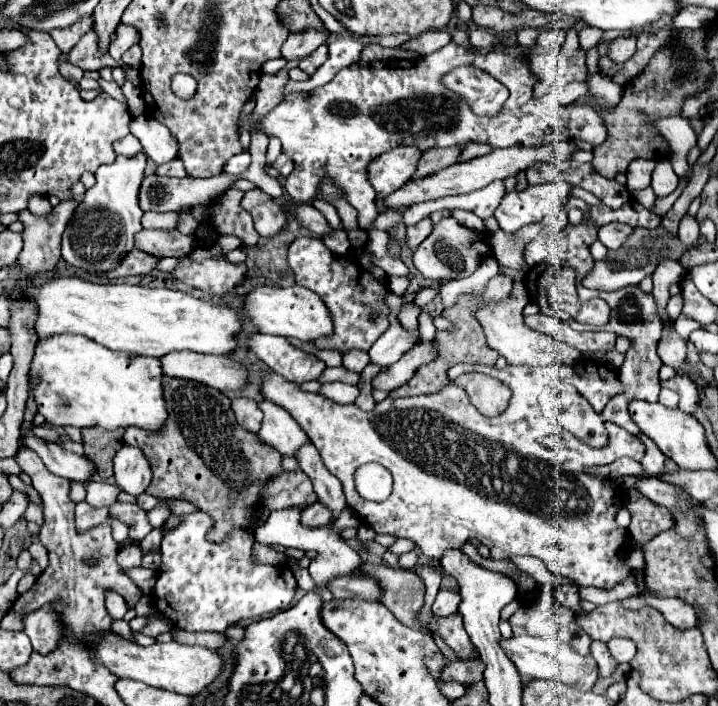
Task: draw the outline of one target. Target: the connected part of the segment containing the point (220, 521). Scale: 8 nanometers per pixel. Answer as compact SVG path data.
M168 376L162 378L162 386L164 386L166 408L168 408L168 420L166 420L164 428L160 428L160 432L144 432L142 428L128 428L126 434L124 434L124 442L142 448L146 460L150 462L150 468L152 468L152 482L150 482L150 486L146 488L146 492L152 494L152 496L158 496L158 498L182 498L182 500L186 500L186 502L192 502L198 510L206 512L206 514L214 520L214 526L210 528L210 532L208 532L206 538L208 538L210 542L216 542L216 544L218 544L218 542L222 542L232 530L242 530L242 528L246 528L250 522L256 520L256 514L264 508L262 502L260 502L264 486L268 484L268 480L272 480L274 476L278 476L280 472L284 472L284 468L282 468L282 456L280 456L280 452L276 452L274 448L270 448L268 444L264 444L262 440L258 440L256 434L252 434L250 430L244 430L240 424L234 424L236 420L234 420L234 412L230 410L230 400L228 400L220 390L208 388L206 384L194 384L192 380L178 380L178 378L168 378Z

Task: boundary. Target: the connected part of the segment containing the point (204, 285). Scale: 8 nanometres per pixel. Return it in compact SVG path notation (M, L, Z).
M180 258L178 266L172 270L172 276L182 280L192 288L200 288L208 294L226 294L242 282L246 266L230 264L224 258L208 258L202 262L190 262Z

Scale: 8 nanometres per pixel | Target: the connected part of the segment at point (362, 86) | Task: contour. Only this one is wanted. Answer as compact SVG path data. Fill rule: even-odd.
M450 42L420 60L354 62L342 68L328 84L314 88L310 94L288 94L258 122L252 112L246 122L238 118L236 124L238 128L248 126L250 132L258 128L268 138L276 136L282 142L282 154L290 156L294 162L294 169L285 182L288 196L294 202L316 200L322 180L332 180L334 186L342 190L342 196L358 210L360 228L368 230L370 236L368 250L372 260L390 276L406 278L406 264L386 254L388 232L370 228L378 210L374 202L376 192L368 184L368 164L382 152L402 144L430 150L470 142L486 142L494 148L508 148L516 144L538 148L540 144L572 140L578 136L592 146L604 142L604 122L590 104L570 104L560 112L554 112L554 116L542 116L540 102L532 98L534 84L536 78L530 74L528 62L496 52L468 52L466 48ZM460 64L476 64L486 68L490 76L502 76L502 84L510 90L510 98L504 102L500 116L474 116L454 92L440 84L440 76Z

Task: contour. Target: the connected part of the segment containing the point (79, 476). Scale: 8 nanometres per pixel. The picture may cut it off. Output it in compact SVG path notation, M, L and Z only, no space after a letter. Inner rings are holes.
M28 428L28 432L24 432L22 442L30 450L34 450L42 458L42 462L48 466L48 470L54 472L56 476L62 476L62 478L68 478L74 482L88 482L90 480L94 464L90 460L86 460L84 456L76 456L76 454L64 450L56 442L48 442L48 440L38 438L32 428Z

